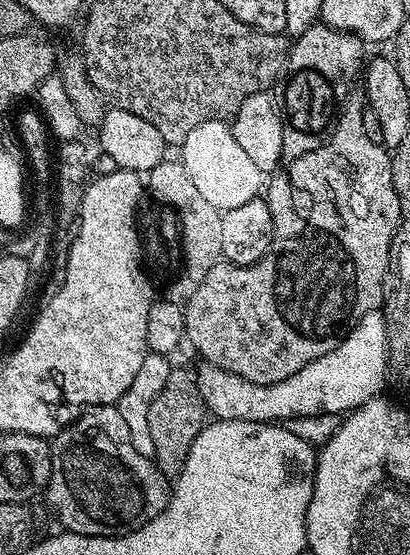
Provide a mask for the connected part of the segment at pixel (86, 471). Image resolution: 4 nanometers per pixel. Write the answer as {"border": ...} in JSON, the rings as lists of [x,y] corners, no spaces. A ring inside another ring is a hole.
{"border":[[[91,406],[76,416],[79,417],[68,428],[66,425],[51,444],[51,480],[47,483],[45,497],[66,531],[82,536],[124,536],[126,532],[136,532],[167,509],[172,489],[168,477],[152,457],[140,454],[133,447],[129,426],[125,426],[118,407]]]}

